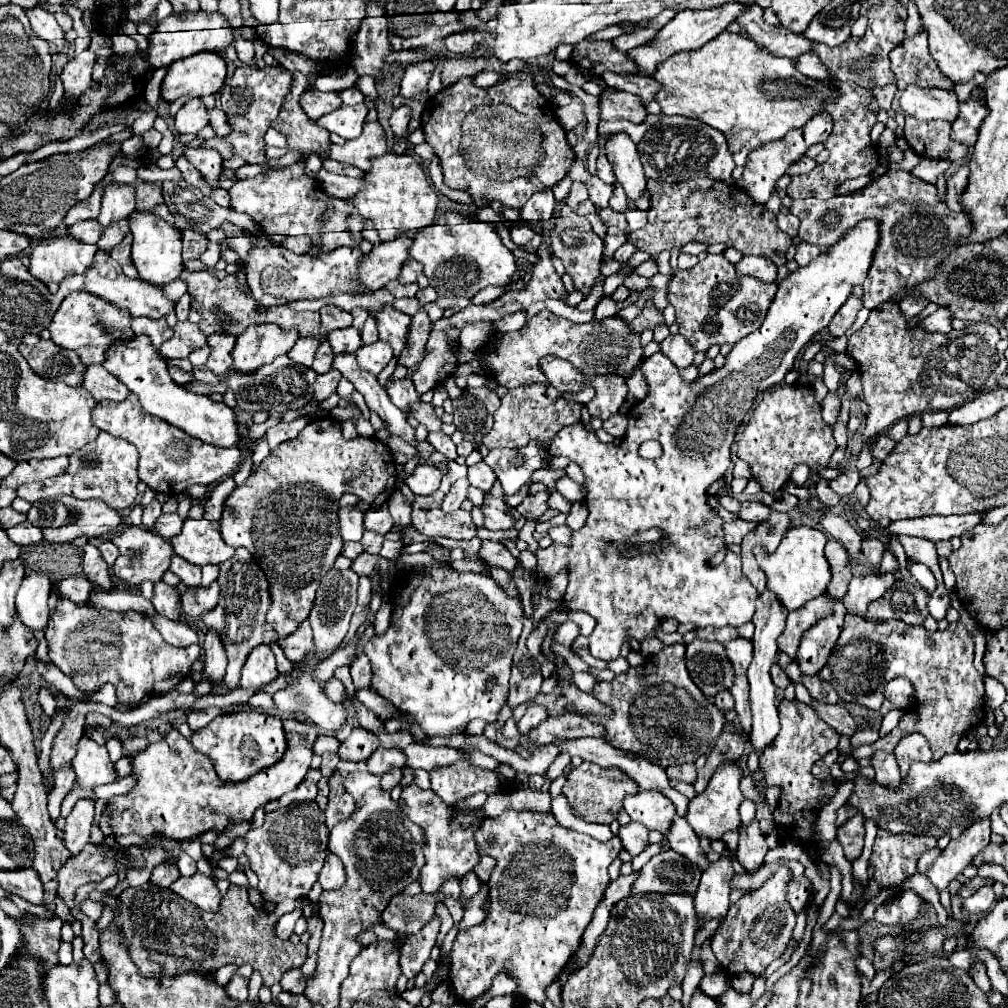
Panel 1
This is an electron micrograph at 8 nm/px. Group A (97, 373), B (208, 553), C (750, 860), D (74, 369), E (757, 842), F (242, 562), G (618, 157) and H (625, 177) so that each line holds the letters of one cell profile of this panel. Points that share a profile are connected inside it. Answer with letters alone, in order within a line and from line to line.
A
B
C E
D
F
G H

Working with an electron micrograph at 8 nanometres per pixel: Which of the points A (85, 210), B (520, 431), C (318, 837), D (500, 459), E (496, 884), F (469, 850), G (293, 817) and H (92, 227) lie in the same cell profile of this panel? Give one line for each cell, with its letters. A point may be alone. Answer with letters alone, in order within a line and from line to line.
A
B
C G
D
E
F
H

